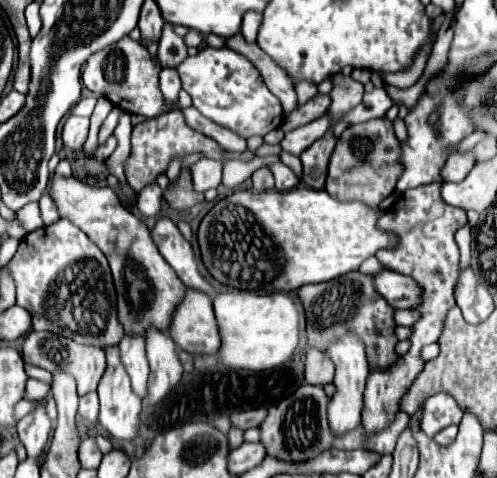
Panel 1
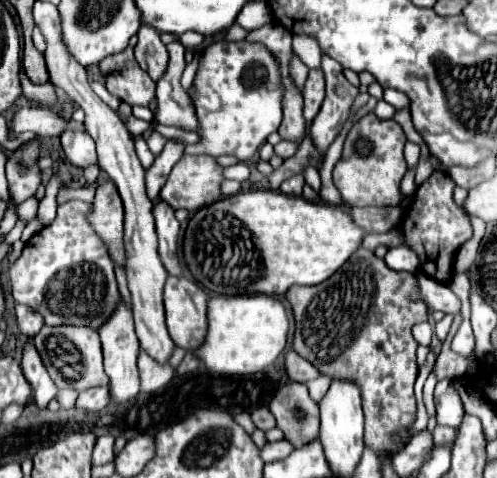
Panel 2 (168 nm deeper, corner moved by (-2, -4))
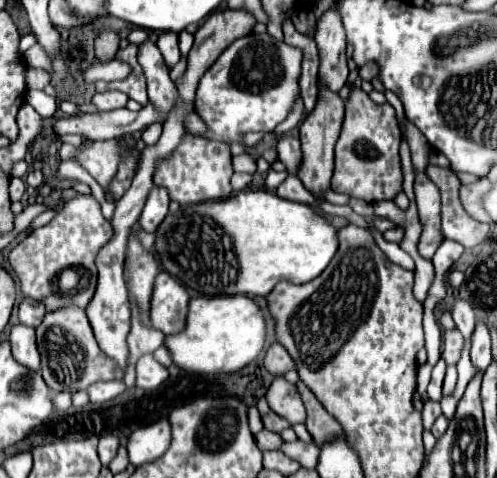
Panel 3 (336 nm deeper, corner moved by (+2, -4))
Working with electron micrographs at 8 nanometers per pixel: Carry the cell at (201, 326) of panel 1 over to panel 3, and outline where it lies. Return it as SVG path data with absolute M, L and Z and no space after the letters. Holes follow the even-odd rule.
M159 271L153 283L149 321L161 333L179 333L185 327L189 295L167 271Z

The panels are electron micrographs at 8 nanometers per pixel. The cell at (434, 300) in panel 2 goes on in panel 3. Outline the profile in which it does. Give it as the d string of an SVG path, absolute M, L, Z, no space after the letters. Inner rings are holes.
M455 301L451 305L451 313L453 313L453 321L455 321L457 329L463 333L463 337L471 339L471 335L475 331L475 313L473 313L473 307L467 301Z

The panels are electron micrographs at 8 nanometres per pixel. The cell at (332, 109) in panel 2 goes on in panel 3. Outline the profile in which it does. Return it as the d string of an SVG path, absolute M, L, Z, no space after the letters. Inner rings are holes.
M337 1L319 17L315 43L321 55L319 77L325 87L331 91L339 91L349 75L347 55L345 55L345 29L341 23L341 15L337 13Z

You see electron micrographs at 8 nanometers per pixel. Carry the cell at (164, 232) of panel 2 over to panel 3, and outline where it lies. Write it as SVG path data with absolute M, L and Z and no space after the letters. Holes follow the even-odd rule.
M153 187L147 195L139 223L145 231L153 233L167 213L169 213L169 193L165 191L165 187Z

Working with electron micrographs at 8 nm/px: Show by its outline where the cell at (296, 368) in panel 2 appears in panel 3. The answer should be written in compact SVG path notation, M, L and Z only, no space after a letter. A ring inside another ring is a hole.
M279 343L269 345L263 363L265 363L265 369L267 369L269 373L273 373L273 375L281 375L281 373L285 373L285 371L289 371L289 369L295 369L293 359L291 359L289 353L285 351L285 347L281 347Z

